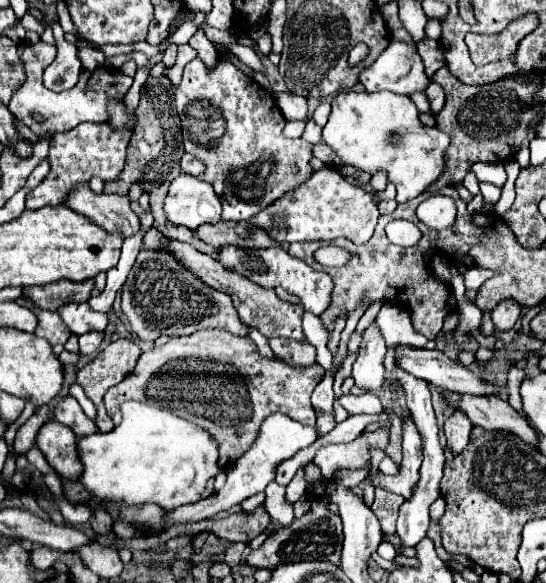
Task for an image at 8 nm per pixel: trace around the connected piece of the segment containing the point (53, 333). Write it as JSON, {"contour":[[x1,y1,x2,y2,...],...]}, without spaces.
{"contour":[[17,298,19,306,25,306,29,310,33,310,33,314,37,316,37,328,35,328,35,336,45,338,51,346,55,344,65,344,67,338,71,336,71,332,67,330,65,322,59,318,59,312,49,312,49,310,39,310,35,308,35,304,27,302,25,298]]}

